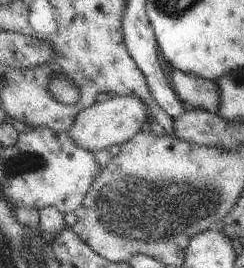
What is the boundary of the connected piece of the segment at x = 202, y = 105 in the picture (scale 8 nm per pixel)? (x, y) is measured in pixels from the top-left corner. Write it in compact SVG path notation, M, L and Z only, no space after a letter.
M180 70L171 73L177 96L189 109L202 109L220 116L221 91L215 81L205 80Z

